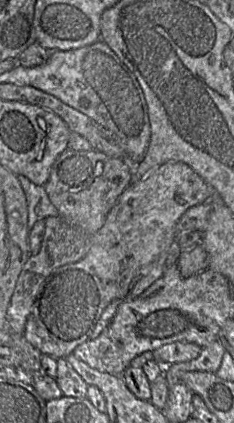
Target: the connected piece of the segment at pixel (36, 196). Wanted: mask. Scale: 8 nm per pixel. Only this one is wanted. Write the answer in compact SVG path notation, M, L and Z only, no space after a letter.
M17 175L17 177L24 190L28 204L29 229L39 219L58 216L58 211L50 201L43 185L36 185L23 175Z

